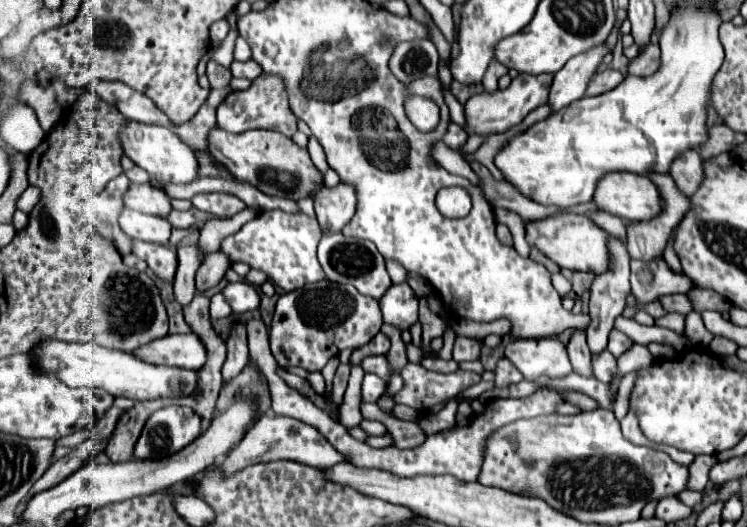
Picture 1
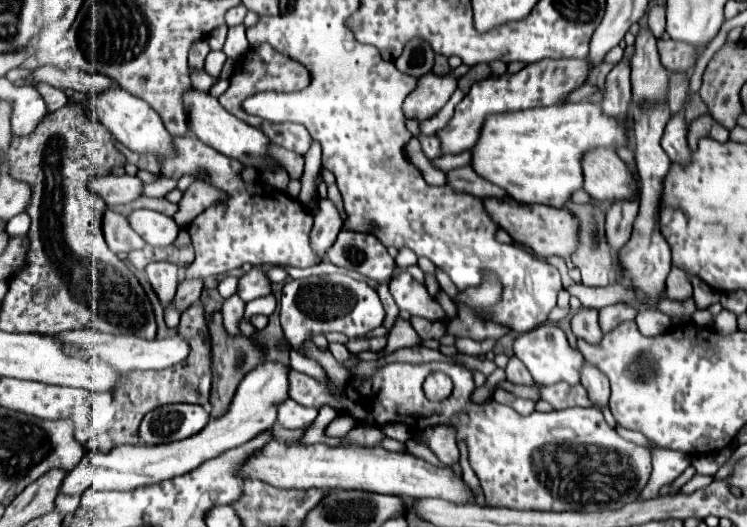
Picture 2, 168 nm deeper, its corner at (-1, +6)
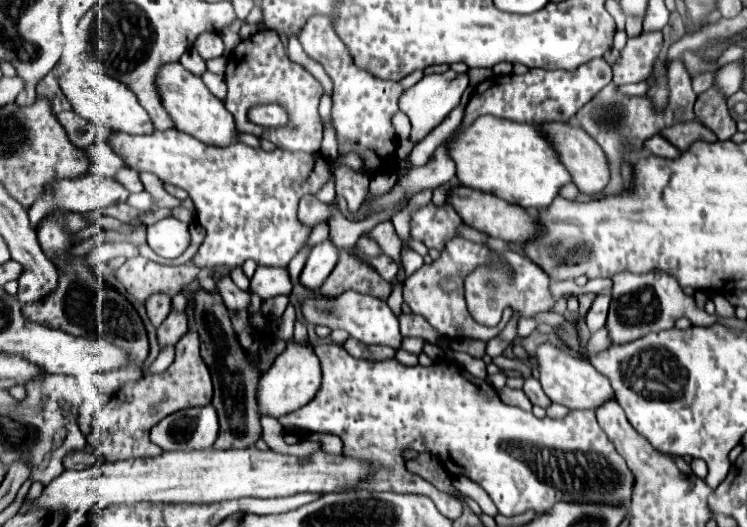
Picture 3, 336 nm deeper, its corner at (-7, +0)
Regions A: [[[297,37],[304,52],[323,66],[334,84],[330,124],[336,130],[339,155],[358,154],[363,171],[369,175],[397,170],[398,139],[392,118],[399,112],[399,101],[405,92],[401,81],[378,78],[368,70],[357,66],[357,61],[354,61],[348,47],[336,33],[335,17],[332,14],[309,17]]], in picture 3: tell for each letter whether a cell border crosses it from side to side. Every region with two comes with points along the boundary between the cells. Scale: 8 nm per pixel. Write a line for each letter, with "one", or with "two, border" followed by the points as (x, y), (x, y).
A: one

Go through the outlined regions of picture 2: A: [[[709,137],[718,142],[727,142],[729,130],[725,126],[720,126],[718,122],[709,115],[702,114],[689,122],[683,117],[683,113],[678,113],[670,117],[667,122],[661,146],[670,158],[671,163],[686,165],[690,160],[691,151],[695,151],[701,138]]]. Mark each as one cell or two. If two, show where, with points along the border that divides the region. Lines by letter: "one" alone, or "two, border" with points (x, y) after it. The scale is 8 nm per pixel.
A: two, border (688, 122), (685, 140), (690, 151)

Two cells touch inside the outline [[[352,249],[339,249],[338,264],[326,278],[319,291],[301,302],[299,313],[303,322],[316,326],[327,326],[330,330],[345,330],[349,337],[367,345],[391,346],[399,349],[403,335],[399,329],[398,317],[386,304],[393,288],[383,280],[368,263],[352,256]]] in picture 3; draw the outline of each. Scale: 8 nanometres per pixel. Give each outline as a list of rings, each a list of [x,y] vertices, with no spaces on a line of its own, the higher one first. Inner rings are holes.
[[[339,249],[338,264],[320,286],[321,295],[338,296],[347,290],[355,290],[377,296],[386,301],[393,288],[390,282],[383,280],[368,263],[352,256],[352,249]]]
[[[347,290],[338,296],[328,297],[321,295],[320,291],[315,291],[313,296],[310,295],[301,302],[299,313],[305,323],[313,324],[315,327],[327,326],[330,330],[345,330],[349,337],[367,345],[391,346],[397,350],[403,341],[398,317],[386,301],[368,293]]]

